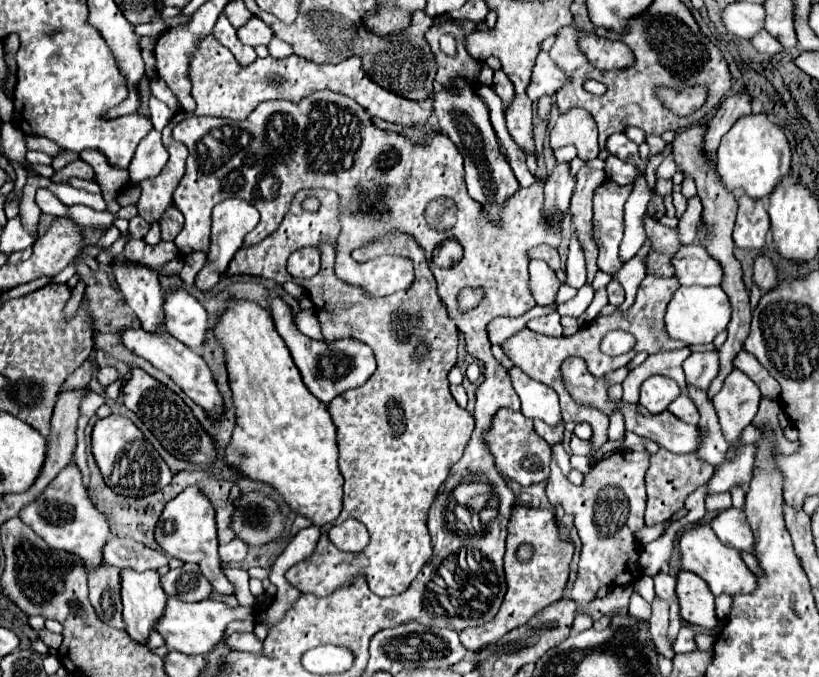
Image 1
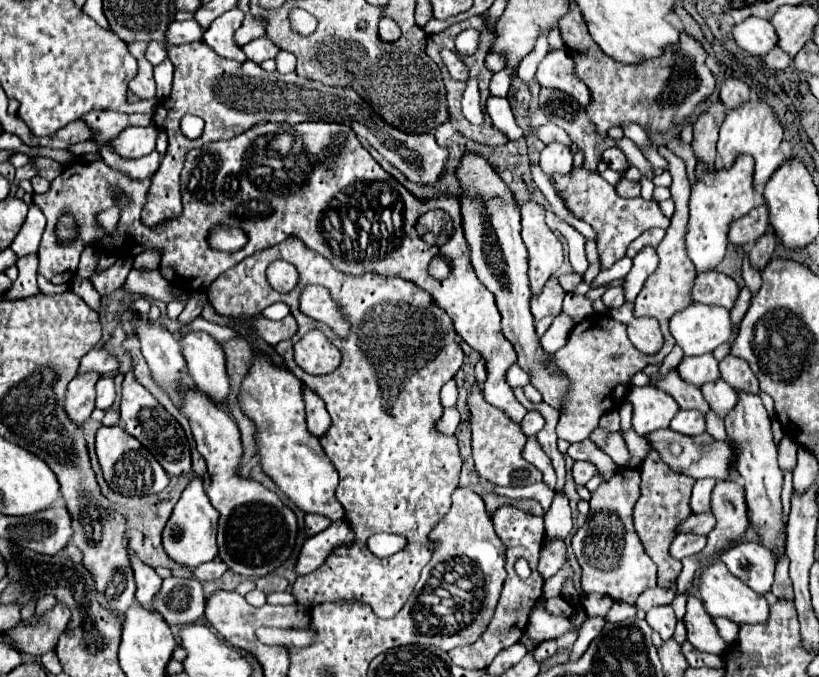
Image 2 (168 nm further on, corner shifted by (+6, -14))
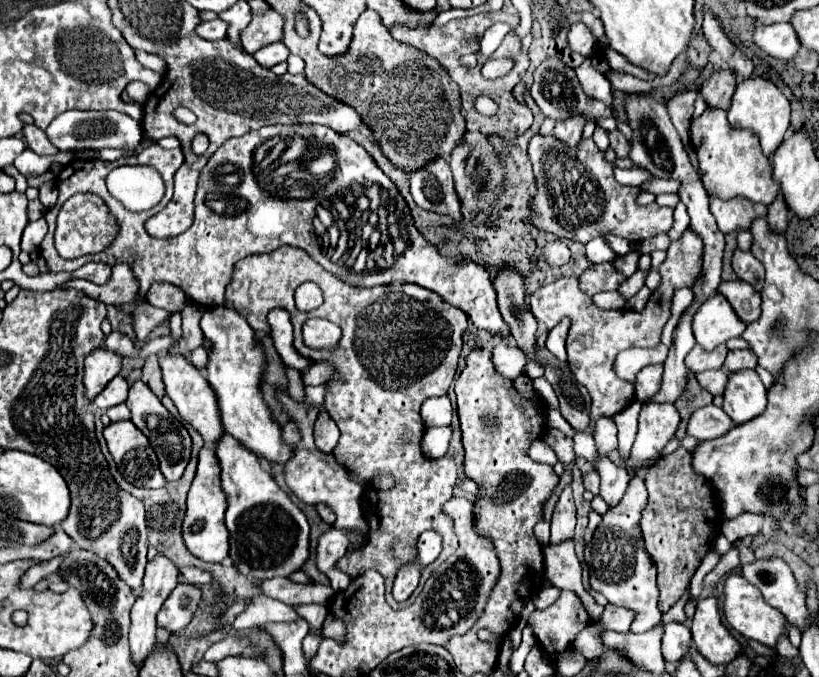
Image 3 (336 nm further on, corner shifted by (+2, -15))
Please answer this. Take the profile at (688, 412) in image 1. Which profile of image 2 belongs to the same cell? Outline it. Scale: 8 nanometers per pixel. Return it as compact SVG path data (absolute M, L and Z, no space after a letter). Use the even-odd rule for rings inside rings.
M678 411L670 423L670 429L686 435L698 435L704 433L706 421L704 415L698 411Z

